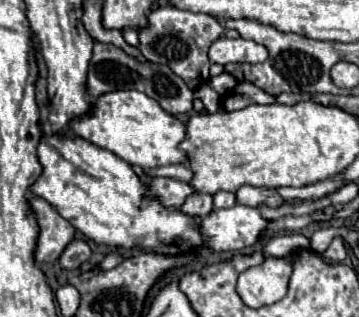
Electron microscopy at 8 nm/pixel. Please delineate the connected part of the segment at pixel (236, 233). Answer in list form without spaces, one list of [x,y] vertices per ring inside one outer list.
[[[235,204],[233,208],[213,210],[201,220],[201,234],[205,238],[203,248],[213,252],[249,248],[257,244],[265,224],[267,220],[257,208]]]

